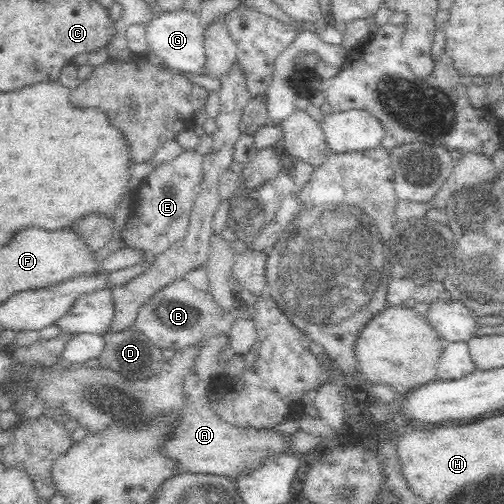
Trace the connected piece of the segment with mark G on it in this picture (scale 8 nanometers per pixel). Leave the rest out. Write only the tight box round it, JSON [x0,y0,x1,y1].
[144,9,205,75]

